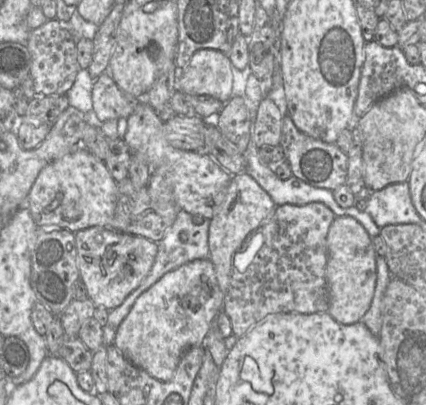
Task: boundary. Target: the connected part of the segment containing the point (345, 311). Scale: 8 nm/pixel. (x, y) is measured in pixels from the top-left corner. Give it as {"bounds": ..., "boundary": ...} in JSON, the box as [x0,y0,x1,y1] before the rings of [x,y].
{"bounds":[325,216,377,325],"boundary":[[[336,216],[330,225],[325,269],[328,313],[340,324],[352,325],[362,321],[370,308],[377,280],[377,253],[372,239],[362,224],[351,216]]]}

